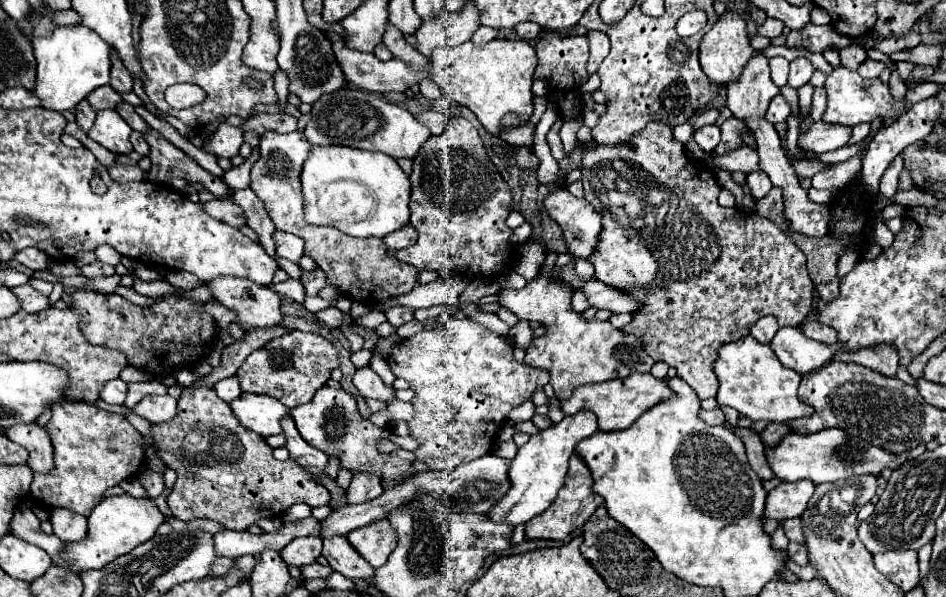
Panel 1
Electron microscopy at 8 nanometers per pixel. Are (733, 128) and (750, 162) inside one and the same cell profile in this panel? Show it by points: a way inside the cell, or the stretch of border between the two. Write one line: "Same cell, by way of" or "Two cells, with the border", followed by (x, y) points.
Two cells, with the border (714, 153), (718, 155), (725, 155), (728, 151), (736, 150), (738, 147), (741, 147), (744, 144)

